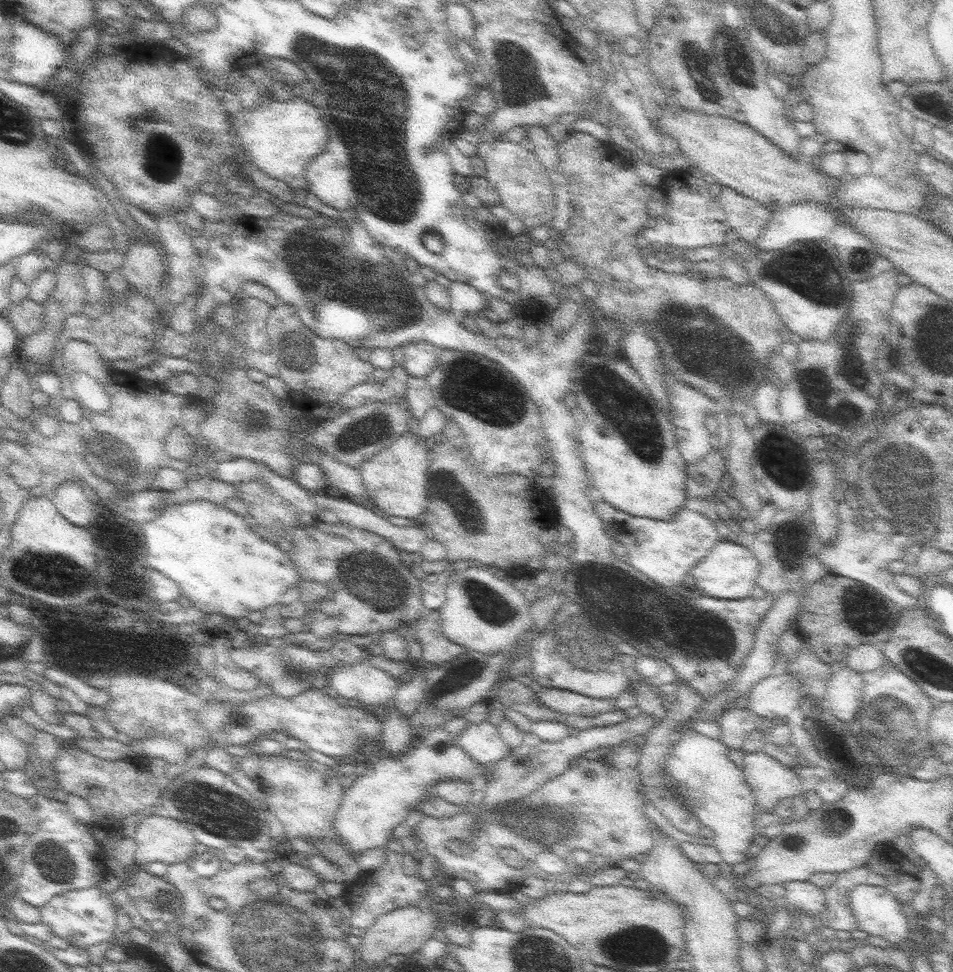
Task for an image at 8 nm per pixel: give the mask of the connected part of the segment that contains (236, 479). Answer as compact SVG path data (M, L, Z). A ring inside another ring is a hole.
M233 458L233 460L223 460L217 464L217 470L213 474L213 478L229 482L229 484L241 484L241 482L249 482L249 480L257 480L261 478L263 482L267 482L271 486L271 490L275 490L283 500L291 502L299 514L313 514L317 518L317 514L321 512L313 500L313 494L307 492L305 488L301 488L297 484L295 478L285 478L279 476L275 472L271 472L265 464L257 464L253 460L245 460L245 458Z

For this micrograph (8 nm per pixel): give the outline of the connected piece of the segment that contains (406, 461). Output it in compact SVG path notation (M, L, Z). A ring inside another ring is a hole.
M405 432L391 446L381 450L377 456L369 458L369 462L361 464L359 468L363 486L367 490L367 496L373 500L373 504L389 516L401 516L409 520L415 520L429 506L427 472L429 472L429 456L427 456L425 440L413 432Z

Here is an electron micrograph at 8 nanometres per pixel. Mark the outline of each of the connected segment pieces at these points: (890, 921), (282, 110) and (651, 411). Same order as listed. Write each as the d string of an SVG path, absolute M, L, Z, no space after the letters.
M857 886L851 892L851 912L857 920L857 930L863 930L869 936L881 936L889 942L889 946L901 946L907 940L907 934L911 932L907 928L907 920L901 912L901 904L897 898L883 886Z
M263 96L261 104L255 110L239 110L231 116L231 124L237 132L237 158L239 162L251 162L259 172L265 172L269 178L287 184L293 190L307 190L307 166L317 154L327 146L327 128L319 116L319 110L301 100L293 98L283 104L267 102Z
M585 354L583 360L585 360L585 358L587 358L587 366L581 366L583 378L577 380L577 382L573 382L571 392L575 392L577 408L581 408L583 416L585 416L581 422L577 422L577 426L579 426L579 442L581 442L581 448L583 448L585 472L587 472L587 478L589 478L591 488L597 488L597 490L601 492L601 496L603 496L605 502L609 502L615 510L627 512L631 518L637 518L637 516L641 516L641 518L655 518L655 520L675 518L675 514L677 514L683 506L689 506L689 502L687 502L687 492L685 492L685 488L687 488L687 484L685 484L685 482L687 482L687 480L685 480L685 468L687 468L687 466L685 466L683 456L681 456L679 446L677 446L673 422L657 408L657 404L655 404L653 398L649 396L649 394L651 394L649 388L643 384L643 380L641 380L641 376L635 372L635 368L631 368L631 362L629 362L629 360L625 360L623 356L611 360L611 358L607 358L605 354Z

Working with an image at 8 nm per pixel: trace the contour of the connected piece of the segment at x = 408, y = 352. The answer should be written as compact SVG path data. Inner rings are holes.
M415 342L407 344L405 348L399 350L399 356L403 358L405 372L413 378L427 378L439 358L443 348L431 346L429 342Z

